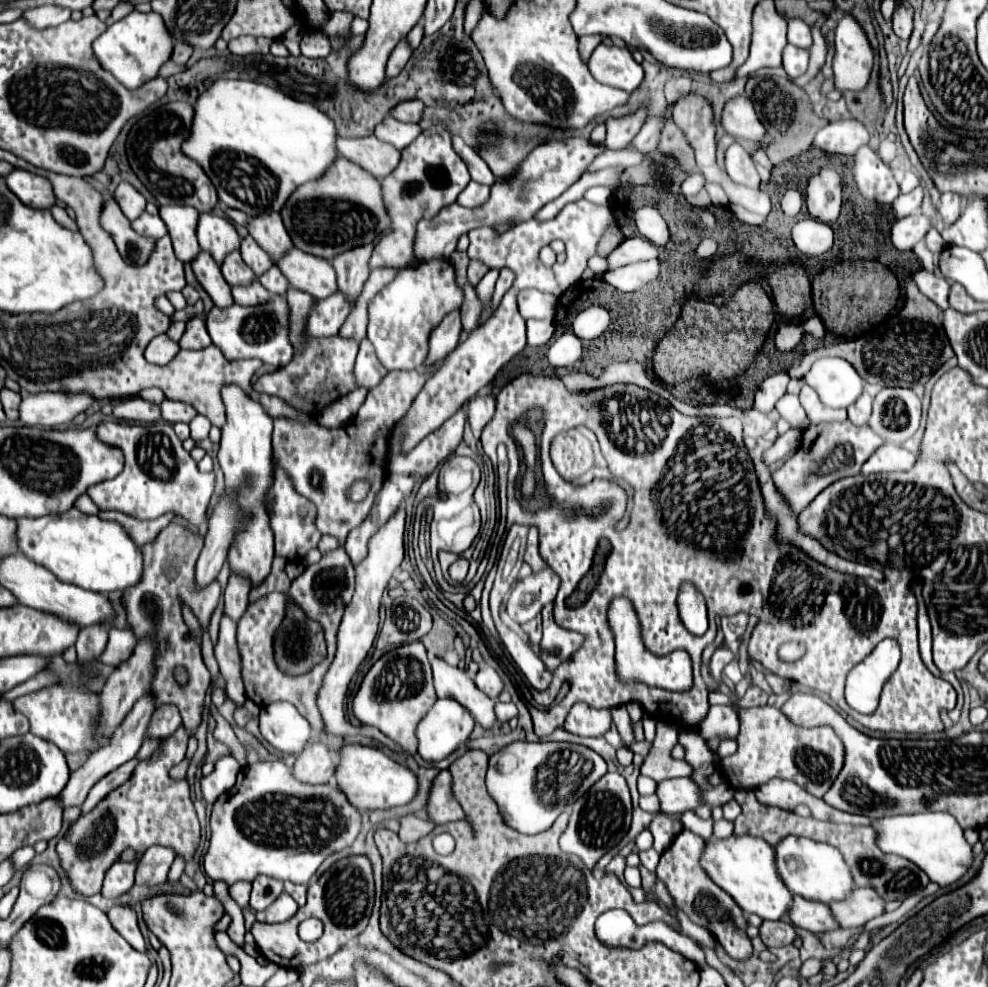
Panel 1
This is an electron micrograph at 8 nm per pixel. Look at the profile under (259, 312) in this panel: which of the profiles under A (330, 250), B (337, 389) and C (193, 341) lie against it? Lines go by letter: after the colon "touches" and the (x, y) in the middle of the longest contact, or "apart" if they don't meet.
A: apart
B: touches (289, 335)
C: touches (207, 331)

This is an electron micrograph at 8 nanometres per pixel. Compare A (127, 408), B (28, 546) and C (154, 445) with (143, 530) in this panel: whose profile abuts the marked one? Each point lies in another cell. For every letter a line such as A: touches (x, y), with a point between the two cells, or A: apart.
A: apart
B: touches (121, 526)
C: touches (140, 518)

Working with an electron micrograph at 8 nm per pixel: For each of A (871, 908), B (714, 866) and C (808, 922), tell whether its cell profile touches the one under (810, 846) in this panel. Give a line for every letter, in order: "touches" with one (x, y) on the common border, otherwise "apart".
A: touches (845, 897)
B: touches (780, 873)
C: touches (810, 900)

